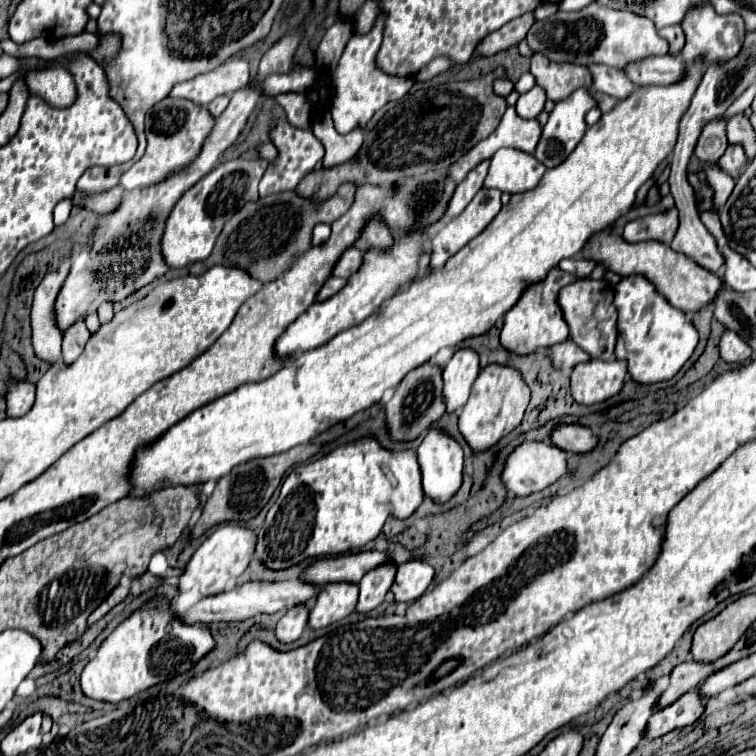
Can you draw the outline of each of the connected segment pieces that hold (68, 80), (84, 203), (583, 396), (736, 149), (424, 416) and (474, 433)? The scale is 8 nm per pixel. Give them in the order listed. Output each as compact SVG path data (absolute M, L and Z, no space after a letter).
M30 69L26 85L32 93L44 97L48 103L56 107L64 107L74 101L76 89L72 85L72 75L66 69L46 69L46 71Z
M120 185L108 189L108 191L98 191L98 193L82 193L80 189L76 189L76 193L72 195L72 203L78 205L78 207L84 207L88 211L94 211L94 213L112 213L118 203L120 203L120 197L122 197L122 189Z
M592 359L572 371L570 393L578 405L602 403L620 393L626 377L624 361Z
M730 145L724 153L724 157L720 157L720 169L724 173L728 173L732 179L740 177L746 163L748 163L748 159L746 159L746 153L740 145Z
M426 363L408 373L408 377L404 377L404 381L394 389L392 399L386 403L386 429L392 441L408 443L414 441L422 431L430 429L430 425L442 415L444 403L440 401L440 367Z
M504 365L484 367L478 379L474 381L466 407L458 417L458 431L462 433L474 455L492 449L502 437L514 431L524 417L528 401L530 401L530 389L518 371Z

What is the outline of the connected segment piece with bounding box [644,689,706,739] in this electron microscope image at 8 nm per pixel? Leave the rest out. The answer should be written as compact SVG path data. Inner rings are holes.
M692 689L684 693L680 699L676 699L672 705L654 711L648 725L648 737L644 739L656 739L662 737L674 729L682 729L686 725L692 725L700 719L700 715L706 709L704 697L698 693L698 689Z

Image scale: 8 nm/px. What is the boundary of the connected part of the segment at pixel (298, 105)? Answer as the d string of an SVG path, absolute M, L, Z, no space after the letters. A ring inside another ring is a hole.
M282 93L274 97L286 111L286 117L292 125L296 127L304 127L304 125L312 125L312 109L306 101L304 95L300 93Z

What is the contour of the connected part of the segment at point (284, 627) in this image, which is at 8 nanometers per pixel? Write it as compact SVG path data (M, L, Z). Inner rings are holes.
M296 605L296 609L286 611L286 615L278 621L278 625L274 629L276 639L280 643L294 643L302 635L306 623L308 623L308 607Z

